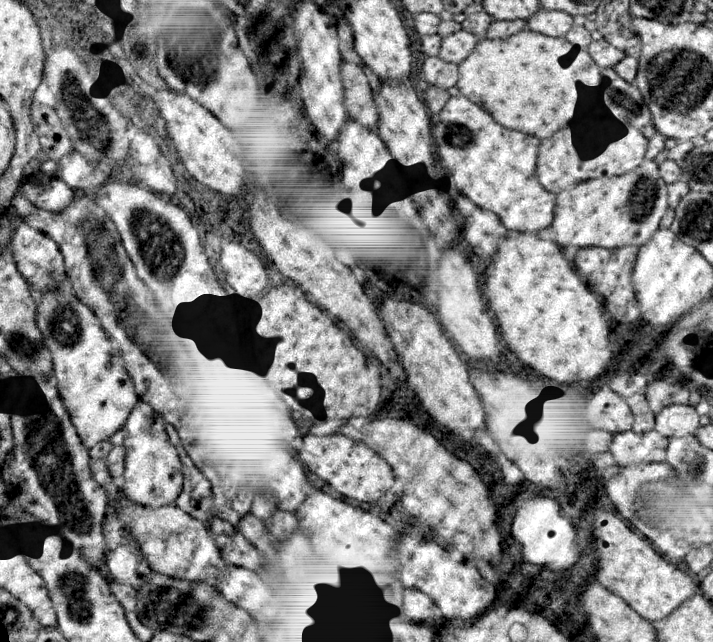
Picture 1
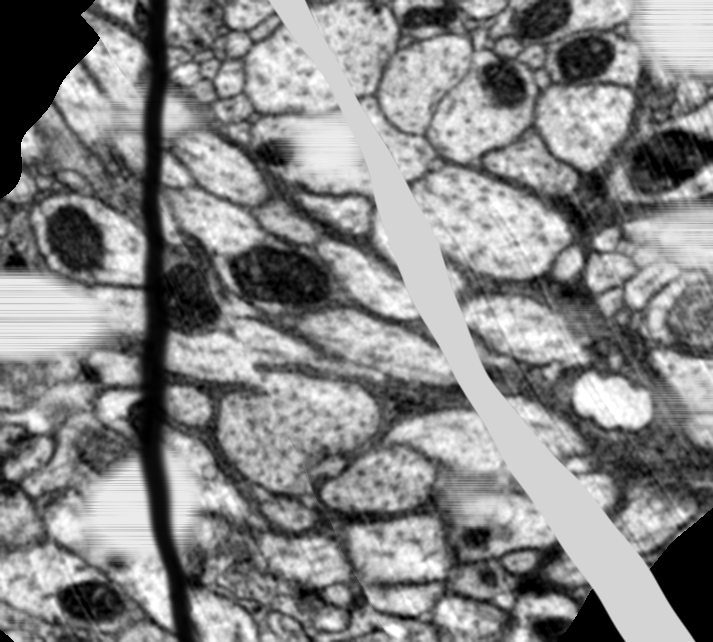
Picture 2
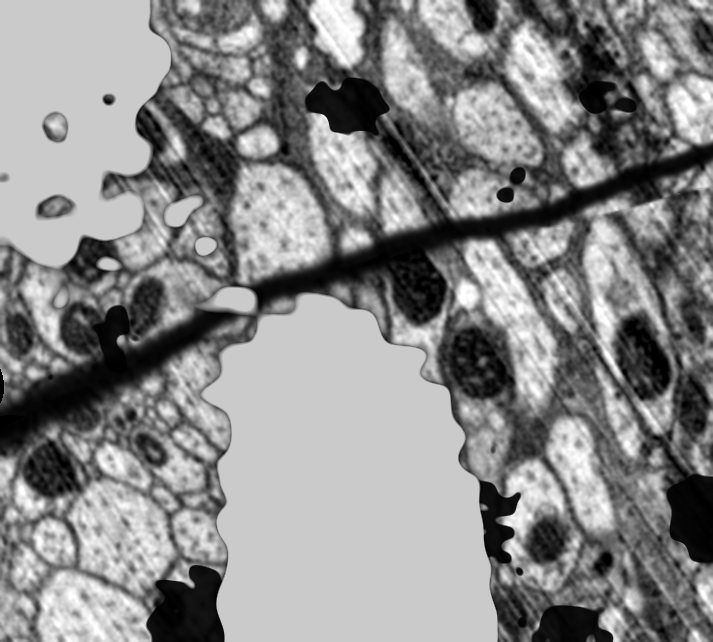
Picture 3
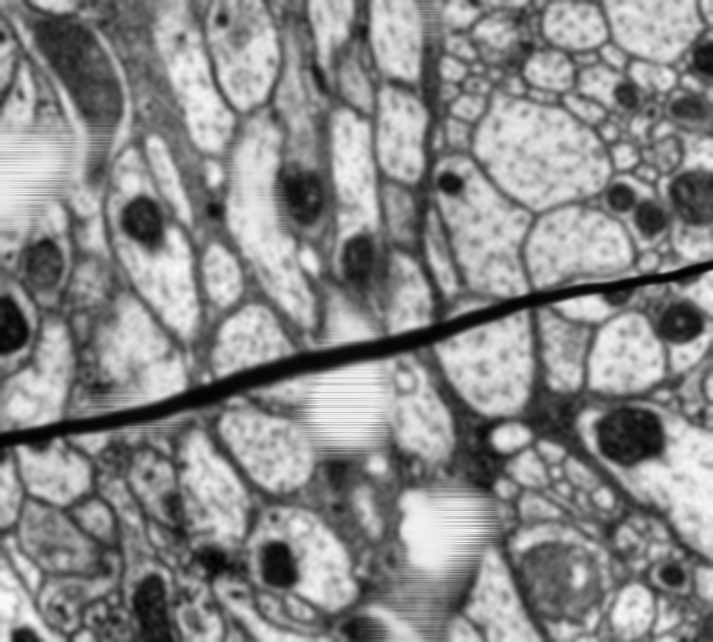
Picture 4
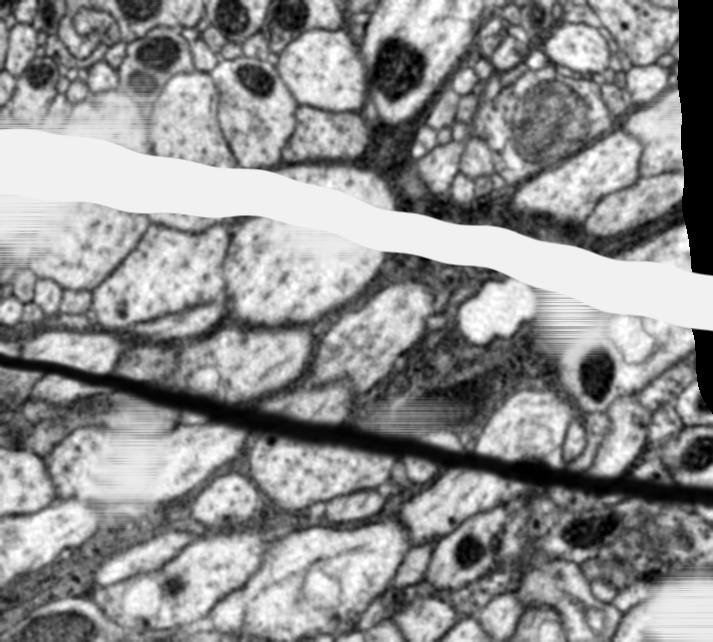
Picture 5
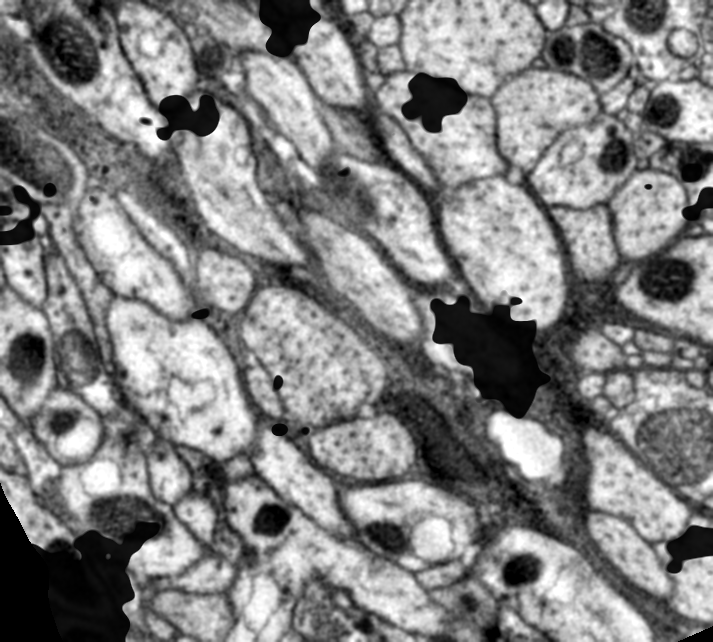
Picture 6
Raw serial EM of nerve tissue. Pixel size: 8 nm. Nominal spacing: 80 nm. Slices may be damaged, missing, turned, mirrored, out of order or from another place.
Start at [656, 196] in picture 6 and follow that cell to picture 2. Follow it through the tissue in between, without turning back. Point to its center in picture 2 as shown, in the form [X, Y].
[587, 124]

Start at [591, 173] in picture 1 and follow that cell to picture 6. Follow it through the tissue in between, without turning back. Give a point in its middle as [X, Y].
[533, 108]

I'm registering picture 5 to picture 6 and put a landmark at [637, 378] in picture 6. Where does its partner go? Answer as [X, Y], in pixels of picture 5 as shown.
[471, 144]

